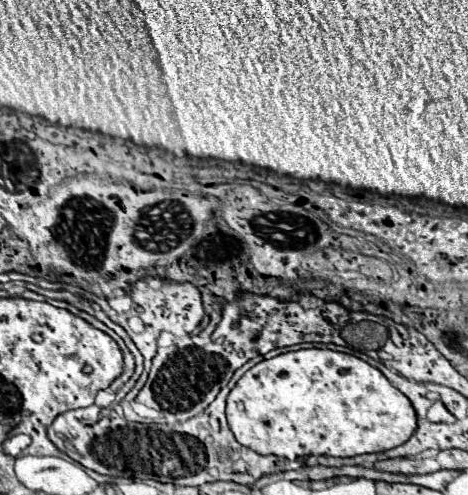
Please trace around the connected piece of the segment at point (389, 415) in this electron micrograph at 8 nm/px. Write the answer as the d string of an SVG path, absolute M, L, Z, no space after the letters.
M328 348L284 352L270 360L260 360L230 390L226 398L226 418L242 446L264 456L274 454L288 460L310 454L356 456L382 452L406 442L416 426L416 414L410 400L394 388L378 368L352 354L332 352Z

